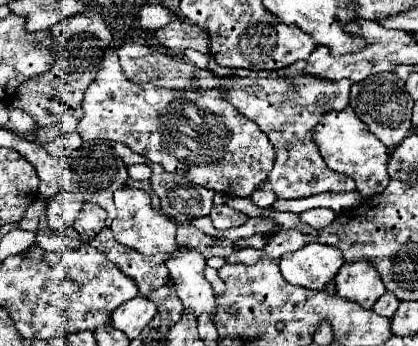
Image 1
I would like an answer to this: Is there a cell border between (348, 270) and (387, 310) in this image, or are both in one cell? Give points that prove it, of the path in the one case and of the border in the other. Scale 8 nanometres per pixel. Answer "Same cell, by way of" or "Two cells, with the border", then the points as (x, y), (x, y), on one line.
Two cells, with the border (373, 310), (373, 305), (375, 305), (375, 303), (381, 298), (381, 295), (384, 295), (386, 291)

